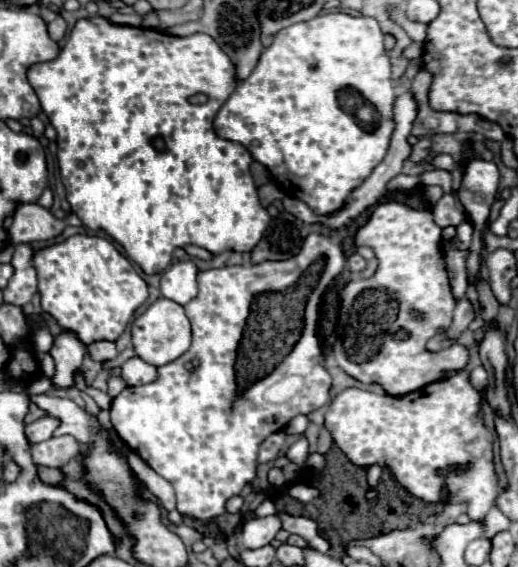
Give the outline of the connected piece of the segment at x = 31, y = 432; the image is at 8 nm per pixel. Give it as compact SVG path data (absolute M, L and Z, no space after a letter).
M44 416L44 418L40 418L40 420L26 426L26 436L28 436L30 444L36 444L36 442L42 442L42 440L48 440L58 426L60 426L58 418Z

